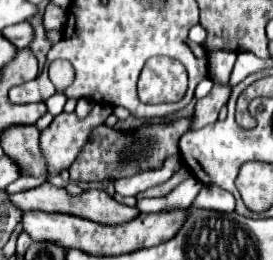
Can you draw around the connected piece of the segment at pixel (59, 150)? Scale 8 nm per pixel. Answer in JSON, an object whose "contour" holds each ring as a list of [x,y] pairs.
{"contour":[[[94,104],[88,118],[78,120],[76,114],[58,114],[54,122],[40,132],[40,150],[46,158],[48,176],[58,176],[62,170],[70,168],[82,146],[86,144],[90,130],[112,114],[110,104]]]}

